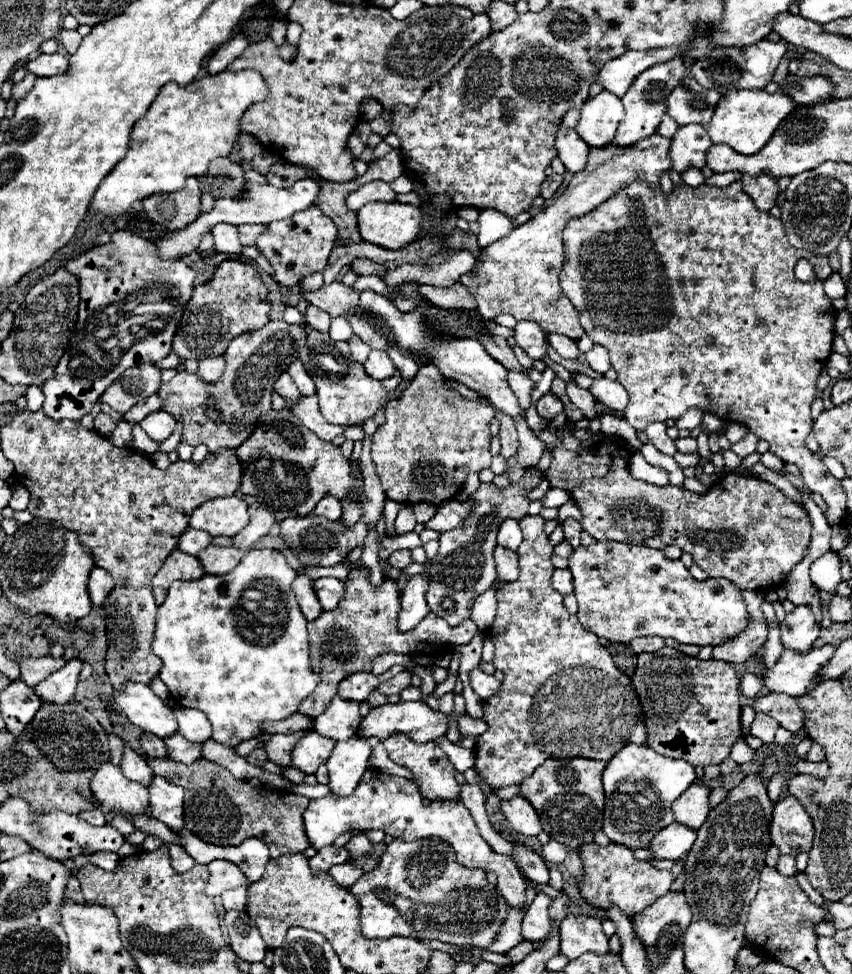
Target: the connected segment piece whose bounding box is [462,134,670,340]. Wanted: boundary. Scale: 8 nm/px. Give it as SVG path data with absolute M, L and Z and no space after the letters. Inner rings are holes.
M654 134L650 138L644 138L640 142L636 142L630 148L590 148L590 156L588 156L588 164L582 172L576 172L570 180L570 184L566 186L566 190L562 192L562 196L558 196L556 200L552 200L550 206L546 206L544 210L540 210L534 218L530 218L526 224L514 228L510 234L506 234L504 238L500 238L498 242L490 244L488 248L480 250L482 252L482 268L480 272L470 272L462 278L462 284L470 290L470 294L476 298L478 302L478 312L484 320L492 320L498 314L512 314L516 320L532 320L536 322L546 334L564 334L572 340L578 340L584 334L584 328L578 322L578 312L572 306L572 302L564 296L560 284L558 284L558 274L562 270L562 260L564 260L564 252L562 252L562 230L566 226L566 222L570 218L578 218L584 216L586 212L594 210L596 206L600 206L602 202L608 200L608 196L612 196L616 190L628 186L632 180L636 178L644 178L652 188L658 186L660 176L670 170L670 160L668 160L668 152L670 152L670 140Z

